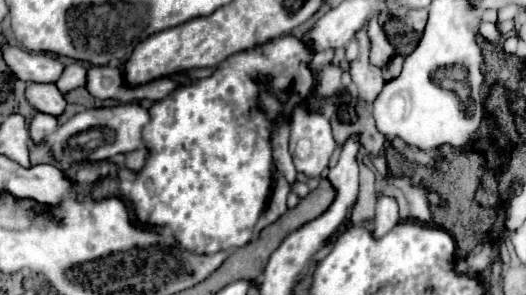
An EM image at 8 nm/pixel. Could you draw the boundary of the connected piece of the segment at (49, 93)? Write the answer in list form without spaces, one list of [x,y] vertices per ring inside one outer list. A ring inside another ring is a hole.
[[[32,82],[26,88],[26,98],[38,112],[44,112],[56,118],[64,114],[66,110],[66,100],[54,84],[34,84]]]

